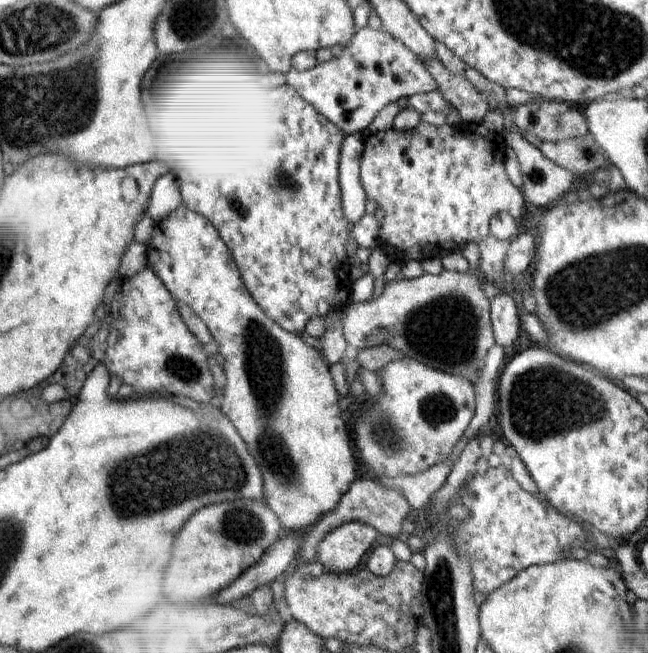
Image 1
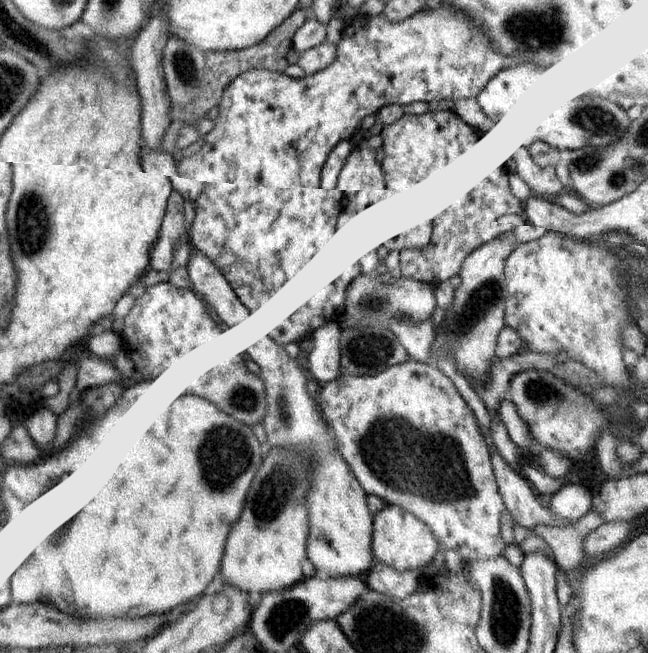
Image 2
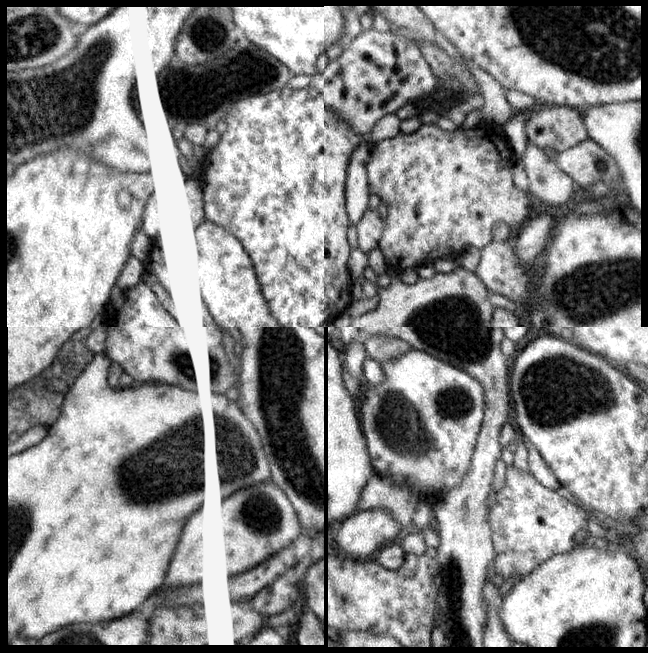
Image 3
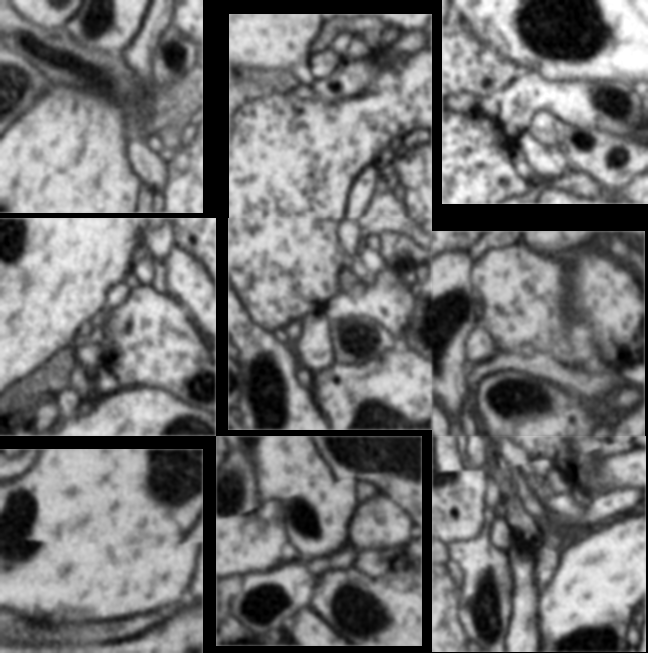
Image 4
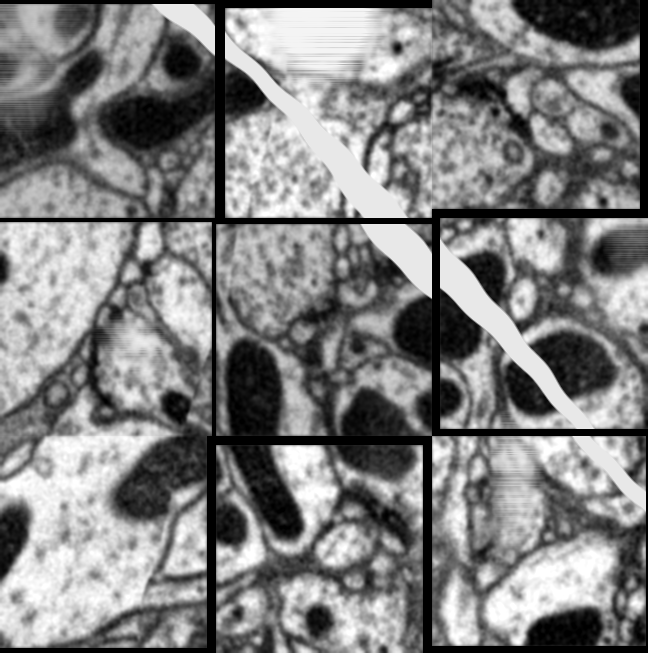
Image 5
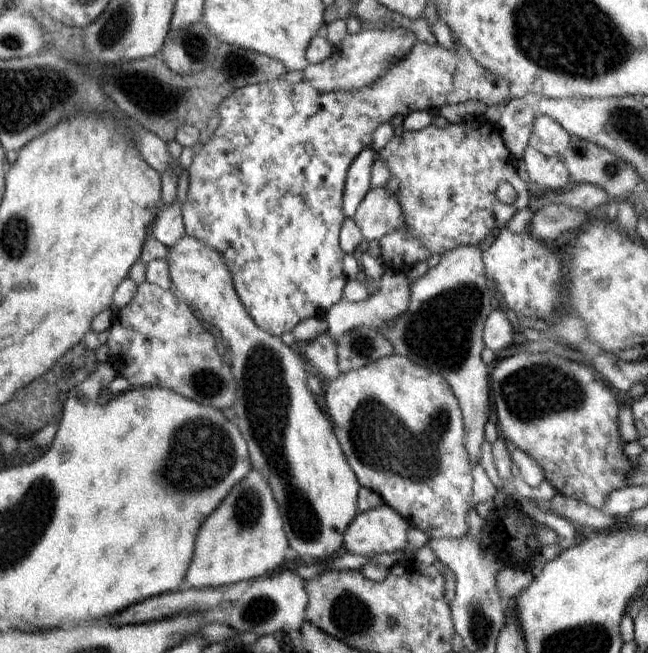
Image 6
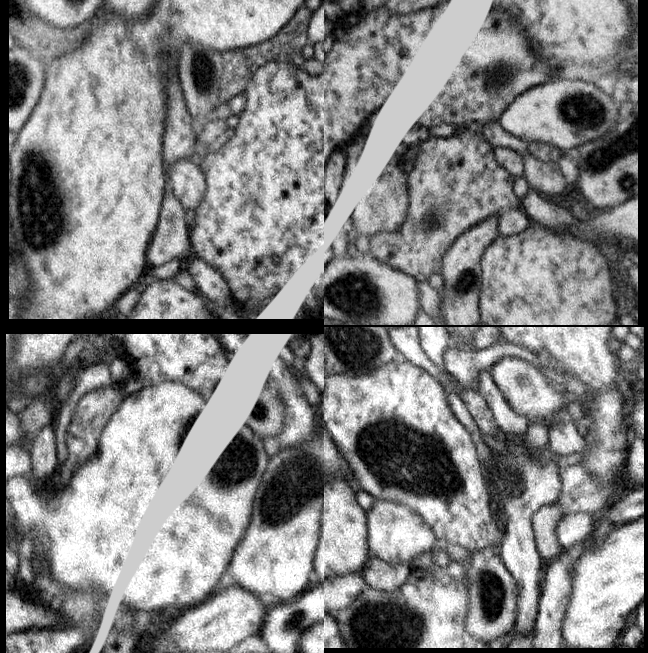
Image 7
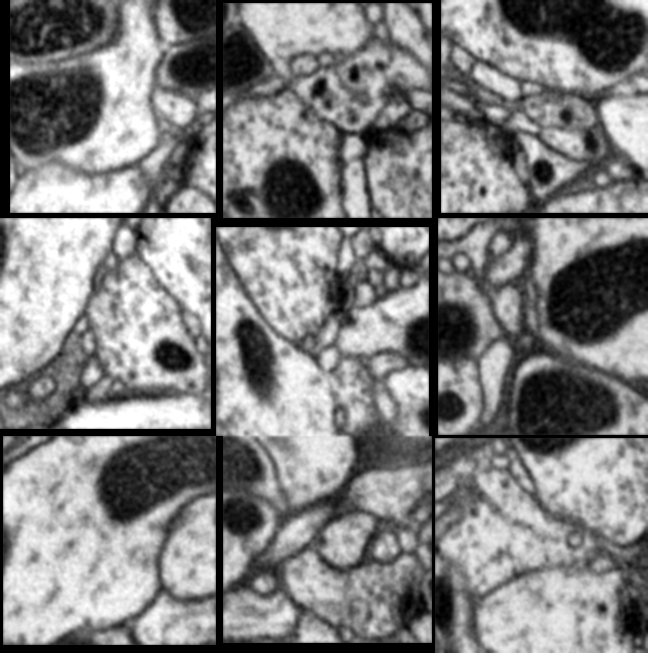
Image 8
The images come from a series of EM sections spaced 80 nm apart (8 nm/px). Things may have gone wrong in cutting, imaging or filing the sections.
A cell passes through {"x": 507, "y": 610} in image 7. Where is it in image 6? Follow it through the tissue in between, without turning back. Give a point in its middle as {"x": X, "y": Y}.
{"x": 478, "y": 616}

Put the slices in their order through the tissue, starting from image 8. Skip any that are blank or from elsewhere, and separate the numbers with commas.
8, 1, 3, 5, 6, 4, 2, 7

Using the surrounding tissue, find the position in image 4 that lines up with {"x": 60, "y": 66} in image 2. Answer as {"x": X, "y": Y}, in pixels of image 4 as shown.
{"x": 53, "y": 69}

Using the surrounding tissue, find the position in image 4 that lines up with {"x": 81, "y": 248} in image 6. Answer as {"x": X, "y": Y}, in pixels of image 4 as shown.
{"x": 70, "y": 249}

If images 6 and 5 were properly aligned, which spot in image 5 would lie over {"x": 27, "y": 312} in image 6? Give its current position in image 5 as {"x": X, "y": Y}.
{"x": 12, "y": 338}

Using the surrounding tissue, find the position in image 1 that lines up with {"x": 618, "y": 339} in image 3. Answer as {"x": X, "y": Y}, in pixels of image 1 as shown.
{"x": 606, "y": 347}

